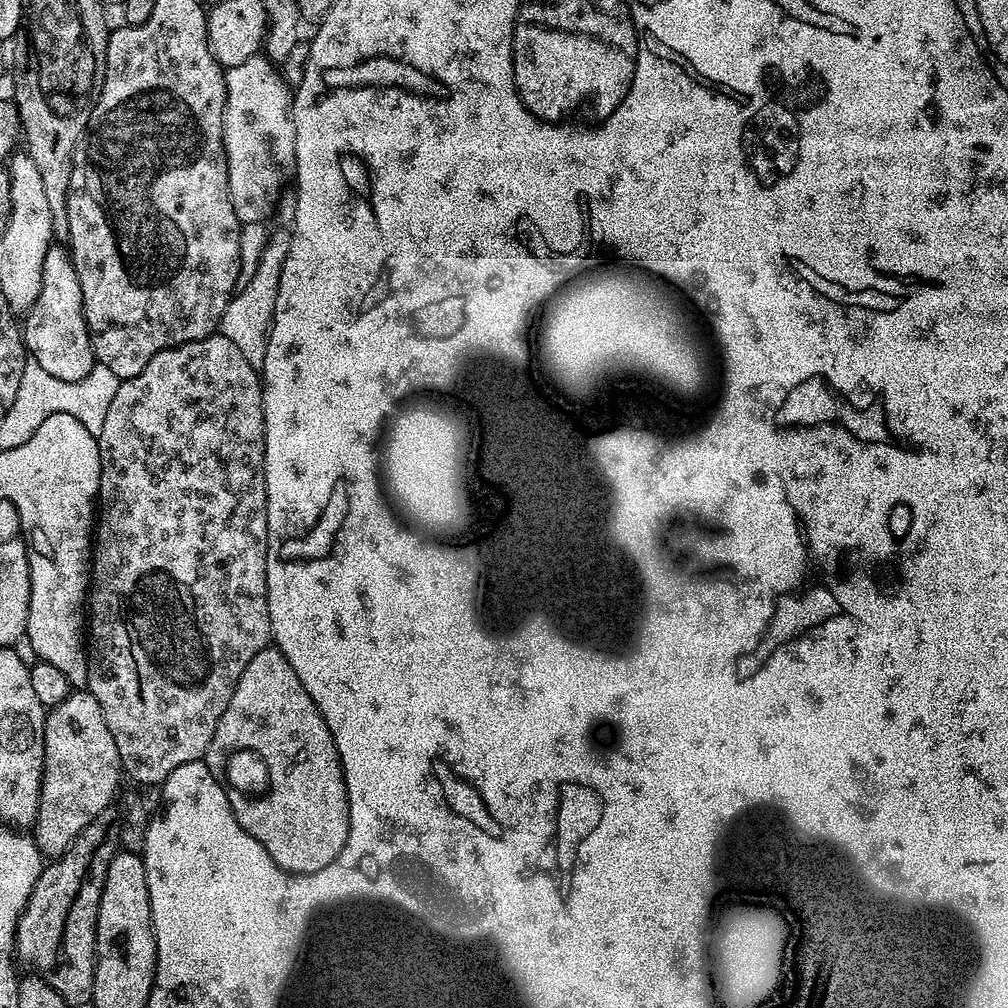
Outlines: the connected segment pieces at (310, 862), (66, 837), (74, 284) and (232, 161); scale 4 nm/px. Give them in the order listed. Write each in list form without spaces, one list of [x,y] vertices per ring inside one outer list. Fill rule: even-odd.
[[[275,646],[263,648],[258,650],[258,654],[254,654],[254,658],[250,658],[246,670],[242,670],[238,682],[232,687],[230,702],[226,702],[226,710],[222,710],[222,718],[218,718],[218,726],[214,726],[210,746],[204,751],[202,759],[207,764],[212,778],[224,787],[226,798],[230,802],[232,812],[238,818],[242,830],[246,830],[246,834],[250,834],[250,838],[257,840],[284,872],[289,872],[292,875],[316,873],[318,870],[325,869],[341,853],[350,830],[344,767],[340,765],[340,756],[336,753],[336,743],[318,710],[318,706],[314,706],[310,694],[306,694],[306,686],[302,686],[298,674],[294,674],[294,666],[290,666],[290,662],[286,662],[286,658],[279,648]]]
[[[73,690],[58,706],[47,709],[44,717],[44,773],[40,783],[40,805],[34,825],[36,847],[45,857],[55,858],[72,845],[72,839],[78,835],[98,814],[109,811],[108,804],[117,799],[116,787],[122,781],[122,769],[118,758],[118,746],[114,746],[114,734],[106,726],[102,706],[87,690]]]
[[[49,246],[46,258],[42,262],[42,290],[38,290],[38,298],[28,309],[22,320],[22,339],[27,355],[46,370],[46,374],[54,374],[54,378],[62,378],[62,382],[78,382],[85,380],[92,373],[94,357],[92,343],[84,317],[82,302],[82,286],[78,286],[78,274],[74,270],[74,262],[67,247]]]
[[[257,54],[251,56],[242,66],[234,66],[227,69],[224,73],[225,102],[224,102],[224,153],[228,159],[228,189],[230,190],[230,202],[234,206],[234,214],[240,219],[241,225],[248,223],[264,224],[268,218],[273,215],[274,205],[279,201],[284,184],[284,168],[280,163],[284,160],[284,148],[286,149],[292,143],[292,122],[290,119],[290,88],[284,83],[277,65],[263,55]]]

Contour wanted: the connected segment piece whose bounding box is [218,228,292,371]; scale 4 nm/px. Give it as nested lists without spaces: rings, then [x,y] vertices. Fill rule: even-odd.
[[[276,228],[268,237],[267,244],[259,258],[259,264],[247,286],[233,293],[231,302],[220,319],[219,333],[230,339],[242,353],[242,358],[249,362],[255,370],[261,371],[266,356],[266,342],[272,327],[274,302],[277,300],[277,286],[281,281],[282,266],[286,255],[290,252],[292,232],[288,228]]]

